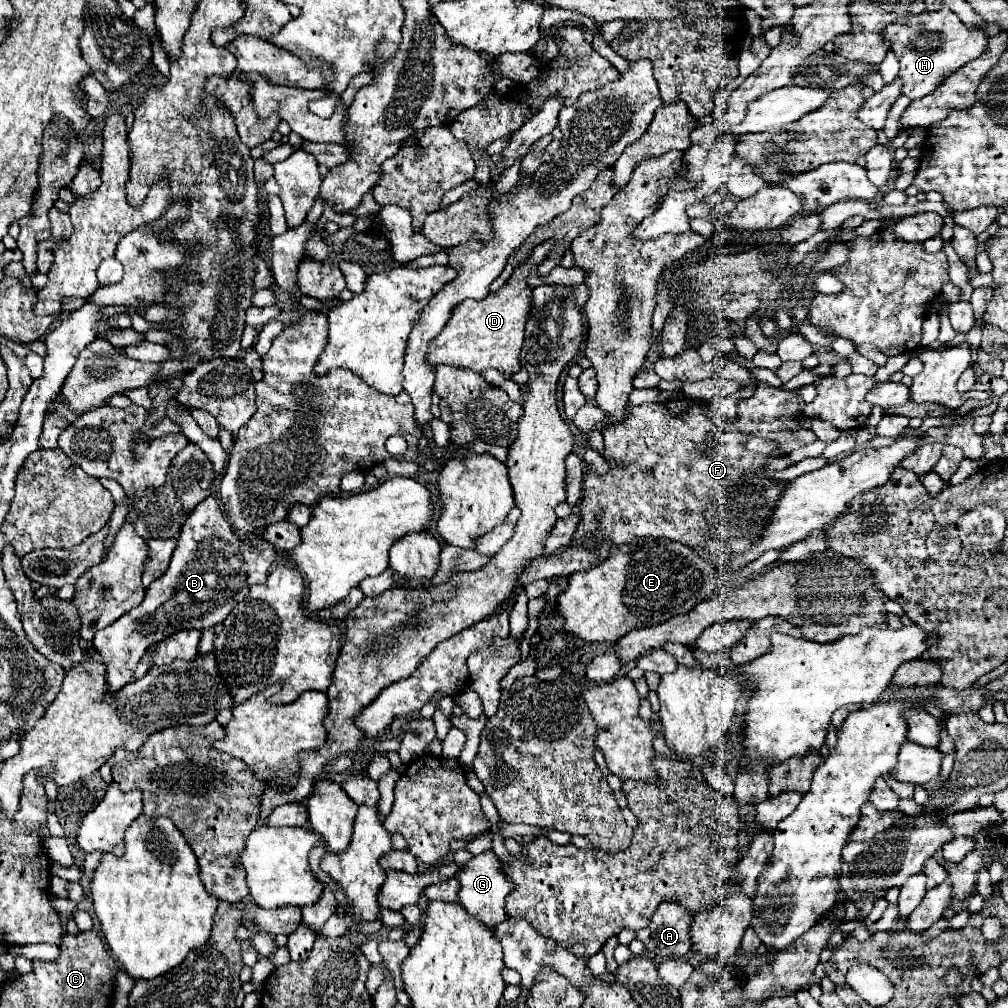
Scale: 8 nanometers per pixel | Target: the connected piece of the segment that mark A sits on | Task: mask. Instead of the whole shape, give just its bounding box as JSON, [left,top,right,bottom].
[638,901,692,959]

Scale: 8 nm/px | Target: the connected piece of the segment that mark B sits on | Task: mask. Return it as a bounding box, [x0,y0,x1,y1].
[92,497,276,695]

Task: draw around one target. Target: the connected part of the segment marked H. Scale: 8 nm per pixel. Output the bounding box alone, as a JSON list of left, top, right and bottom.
[882,7,988,99]

